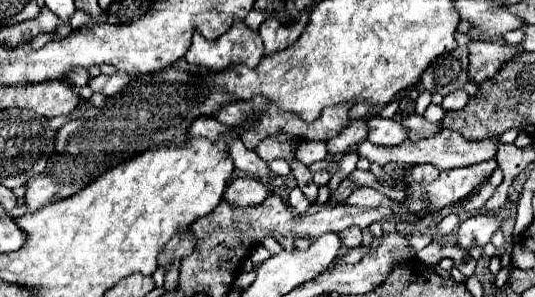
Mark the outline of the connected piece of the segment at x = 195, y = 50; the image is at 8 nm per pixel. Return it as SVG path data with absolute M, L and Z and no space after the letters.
M235 20L233 26L215 40L207 40L195 30L185 60L193 66L219 72L235 64L257 66L255 62L259 62L261 56L263 40L259 32L251 30L243 20Z

